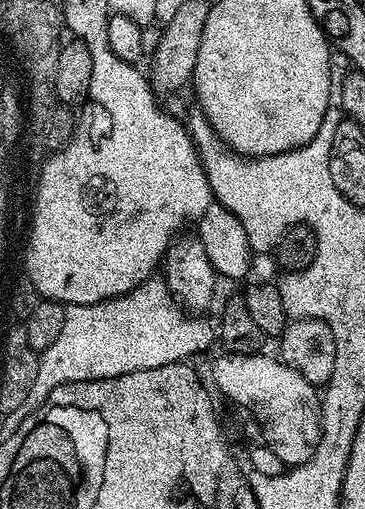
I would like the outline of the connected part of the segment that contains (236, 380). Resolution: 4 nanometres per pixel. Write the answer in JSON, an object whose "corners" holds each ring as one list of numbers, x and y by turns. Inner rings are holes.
{"corners":[[228,352,213,361,211,377,219,384,220,391,231,400,231,403,245,403,250,409,255,409,255,414,261,419,261,441,269,451,273,451,287,467,303,465,311,458,311,449,316,449,319,438,319,415,323,412,323,407,317,396,316,386,309,384,305,375,296,377,290,370,282,369,285,362,279,367,273,367,270,359,258,361,260,355,260,352,252,353,251,356]]}

